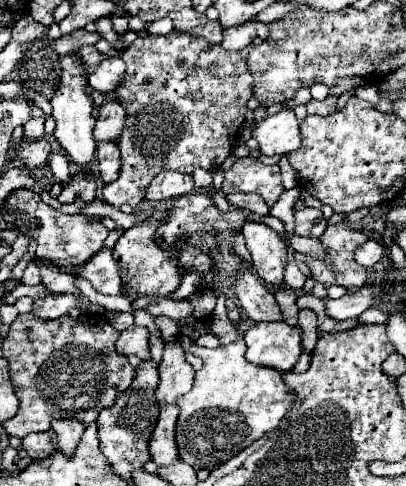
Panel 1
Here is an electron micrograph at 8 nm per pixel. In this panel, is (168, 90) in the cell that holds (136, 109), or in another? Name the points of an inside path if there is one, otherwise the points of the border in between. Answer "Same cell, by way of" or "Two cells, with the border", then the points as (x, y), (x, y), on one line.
Same cell, by way of (152, 102)

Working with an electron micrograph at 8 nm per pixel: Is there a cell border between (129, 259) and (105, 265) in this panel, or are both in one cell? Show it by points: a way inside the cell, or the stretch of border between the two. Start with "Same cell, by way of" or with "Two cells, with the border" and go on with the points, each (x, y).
Two cells, with the border (112, 249), (115, 260), (120, 264), (120, 269), (122, 270), (122, 277), (124, 283), (126, 283), (127, 285), (126, 295)

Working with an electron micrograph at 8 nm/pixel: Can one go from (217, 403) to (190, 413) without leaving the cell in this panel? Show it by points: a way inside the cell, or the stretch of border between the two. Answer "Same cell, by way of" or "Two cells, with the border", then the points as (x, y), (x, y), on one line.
Same cell, by way of (191, 408)

